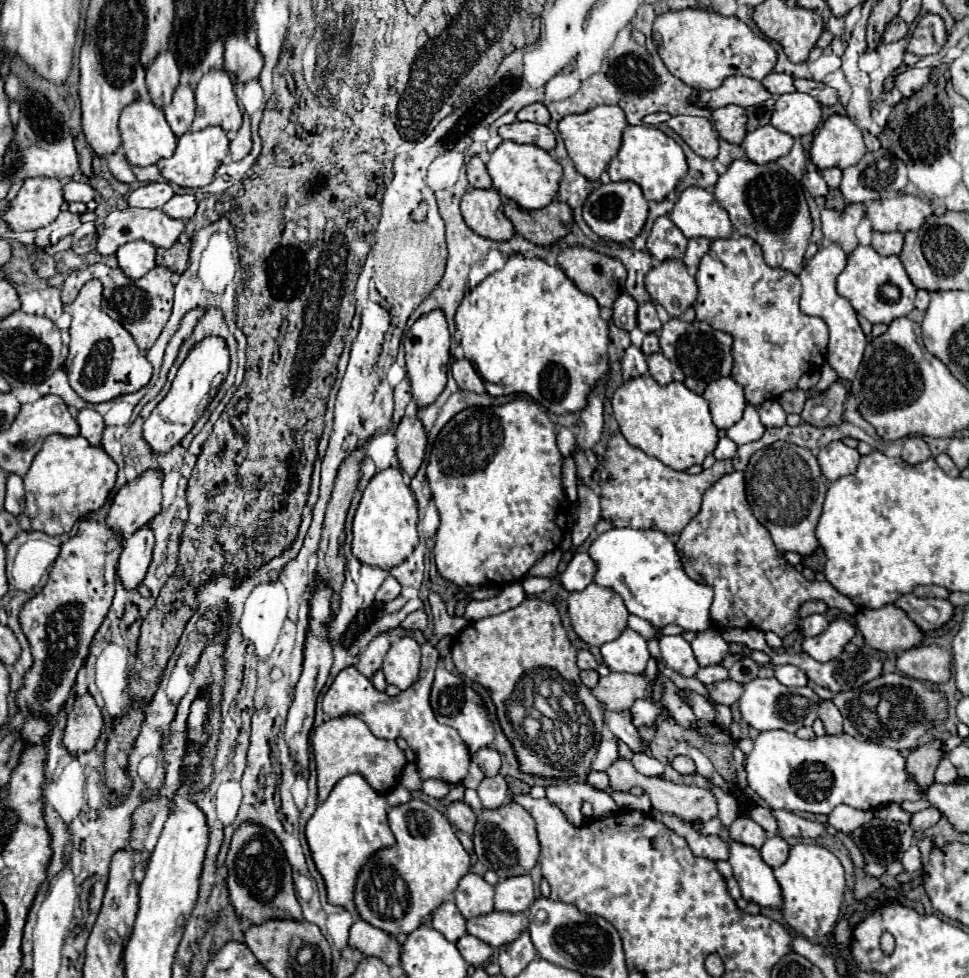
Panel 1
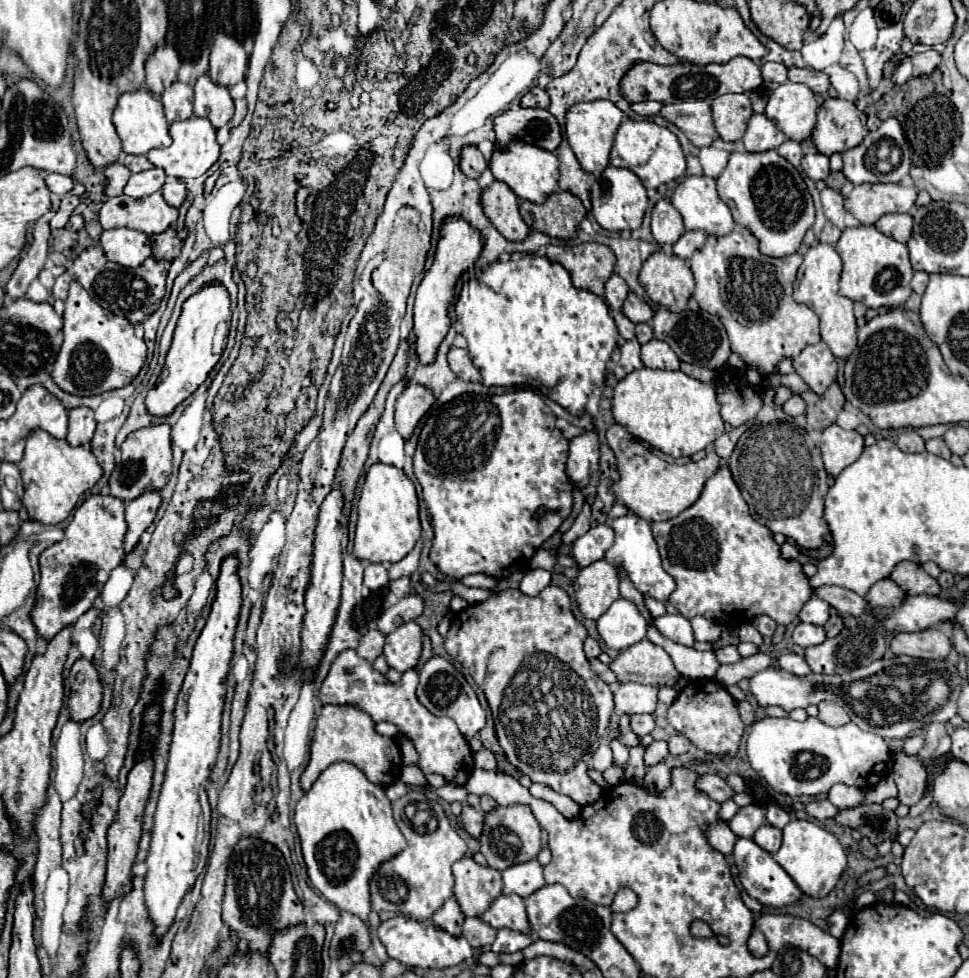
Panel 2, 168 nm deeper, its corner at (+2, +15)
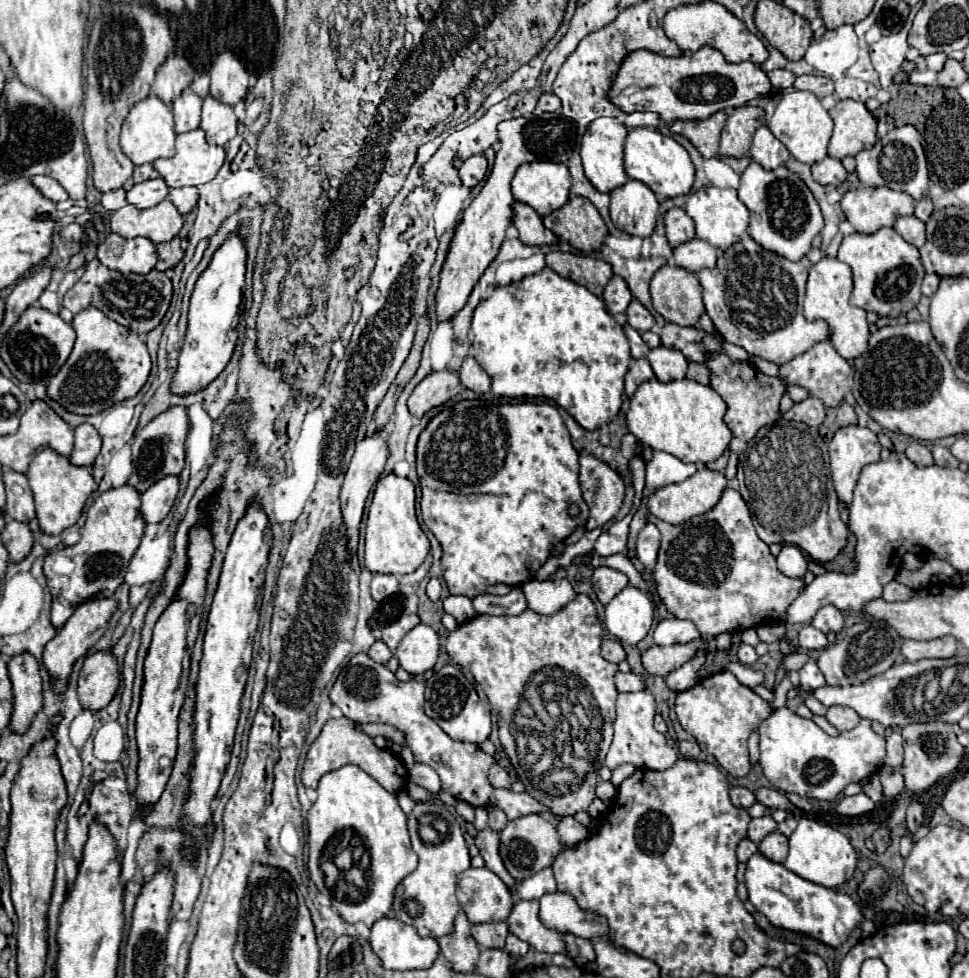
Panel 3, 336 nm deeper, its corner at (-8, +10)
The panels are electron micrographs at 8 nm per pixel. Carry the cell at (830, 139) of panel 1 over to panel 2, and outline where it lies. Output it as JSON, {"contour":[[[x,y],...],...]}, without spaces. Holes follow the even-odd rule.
{"contour":[[[830,97],[818,109],[818,119],[816,119],[816,127],[814,127],[814,133],[812,133],[812,143],[820,153],[824,153],[828,157],[832,153],[844,153],[844,151],[860,145],[866,135],[868,135],[866,115],[852,101]]]}

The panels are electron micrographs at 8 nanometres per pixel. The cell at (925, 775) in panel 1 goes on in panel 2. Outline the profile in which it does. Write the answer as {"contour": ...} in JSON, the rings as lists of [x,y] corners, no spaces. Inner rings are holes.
{"contour":[[[894,751],[890,763],[890,775],[898,785],[898,801],[912,807],[926,791],[926,767],[918,755],[906,755],[904,751]]]}

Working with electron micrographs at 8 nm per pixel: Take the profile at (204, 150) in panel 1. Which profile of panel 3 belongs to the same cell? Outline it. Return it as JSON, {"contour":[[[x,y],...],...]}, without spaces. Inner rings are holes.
{"contour":[[[198,128],[198,130],[192,130],[192,132],[186,132],[186,134],[178,134],[176,136],[176,156],[172,156],[170,160],[162,160],[158,158],[152,166],[154,170],[164,178],[164,182],[170,186],[170,188],[182,188],[182,186],[200,186],[200,184],[206,184],[210,182],[220,166],[224,164],[224,148],[220,146],[210,146],[204,138],[204,132]]]}

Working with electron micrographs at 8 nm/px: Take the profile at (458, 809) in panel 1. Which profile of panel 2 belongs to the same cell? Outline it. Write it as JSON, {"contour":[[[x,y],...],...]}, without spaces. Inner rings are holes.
{"contour":[[[464,805],[462,809],[462,823],[464,823],[464,829],[472,835],[472,837],[480,837],[482,833],[482,823],[484,823],[484,813],[476,807],[470,807],[470,805]]]}

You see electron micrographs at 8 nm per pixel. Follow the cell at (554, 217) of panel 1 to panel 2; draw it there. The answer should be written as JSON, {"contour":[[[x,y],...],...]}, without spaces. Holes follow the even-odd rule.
{"contour":[[[552,193],[542,205],[522,201],[520,215],[530,229],[558,239],[572,239],[578,223],[586,217],[586,209],[572,193]]]}

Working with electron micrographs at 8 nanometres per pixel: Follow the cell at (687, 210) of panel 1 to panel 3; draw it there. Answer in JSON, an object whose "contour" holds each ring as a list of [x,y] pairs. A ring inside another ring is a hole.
{"contour":[[[704,186],[696,192],[692,192],[688,198],[688,204],[686,204],[686,214],[696,224],[696,236],[722,250],[730,248],[734,242],[738,242],[740,236],[748,230],[748,222],[750,222],[750,212],[738,200],[738,192],[734,188]]]}

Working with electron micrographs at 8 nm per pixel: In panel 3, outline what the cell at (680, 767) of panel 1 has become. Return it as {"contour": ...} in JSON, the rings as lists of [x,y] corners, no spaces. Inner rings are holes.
{"contour":[[[694,738],[678,742],[678,748],[680,748],[680,754],[684,758],[698,758],[700,756],[700,746],[698,746],[698,742]]]}

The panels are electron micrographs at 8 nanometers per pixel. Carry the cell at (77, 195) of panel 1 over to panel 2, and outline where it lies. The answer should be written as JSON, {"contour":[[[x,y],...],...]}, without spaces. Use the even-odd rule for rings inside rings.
{"contour":[[[48,173],[48,175],[44,177],[44,181],[46,181],[48,189],[50,189],[52,193],[56,193],[56,195],[70,193],[70,191],[74,189],[74,185],[76,185],[74,177],[64,177],[64,175],[60,175],[60,173]]]}

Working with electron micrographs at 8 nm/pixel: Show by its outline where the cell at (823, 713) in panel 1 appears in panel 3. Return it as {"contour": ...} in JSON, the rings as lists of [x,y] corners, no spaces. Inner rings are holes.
{"contour":[[[830,706],[826,716],[824,716],[834,728],[838,728],[840,732],[852,730],[854,726],[860,724],[860,716],[856,710],[848,708],[848,706]]]}

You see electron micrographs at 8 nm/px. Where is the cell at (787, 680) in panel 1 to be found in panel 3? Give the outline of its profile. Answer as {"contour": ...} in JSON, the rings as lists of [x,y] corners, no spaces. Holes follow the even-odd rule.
{"contour":[[[814,660],[804,664],[804,668],[800,668],[800,686],[802,690],[816,690],[816,688],[826,686],[826,680]]]}

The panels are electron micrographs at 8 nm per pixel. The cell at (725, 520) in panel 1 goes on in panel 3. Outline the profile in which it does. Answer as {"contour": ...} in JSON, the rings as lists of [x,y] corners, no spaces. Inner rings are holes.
{"contour":[[[726,488],[720,502],[702,516],[694,516],[678,526],[662,522],[654,516],[648,518],[662,532],[662,548],[652,572],[656,594],[670,614],[676,618],[692,620],[702,638],[712,638],[722,632],[742,632],[766,622],[780,622],[786,618],[786,608],[802,592],[804,580],[788,578],[776,568],[776,558],[770,554],[768,544],[764,544],[752,524],[746,502],[740,492]]]}

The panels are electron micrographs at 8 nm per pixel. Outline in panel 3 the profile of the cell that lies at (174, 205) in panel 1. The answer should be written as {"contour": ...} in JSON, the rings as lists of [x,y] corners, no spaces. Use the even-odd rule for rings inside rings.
{"contour":[[[174,188],[168,192],[168,200],[180,214],[188,214],[198,202],[198,188]]]}

